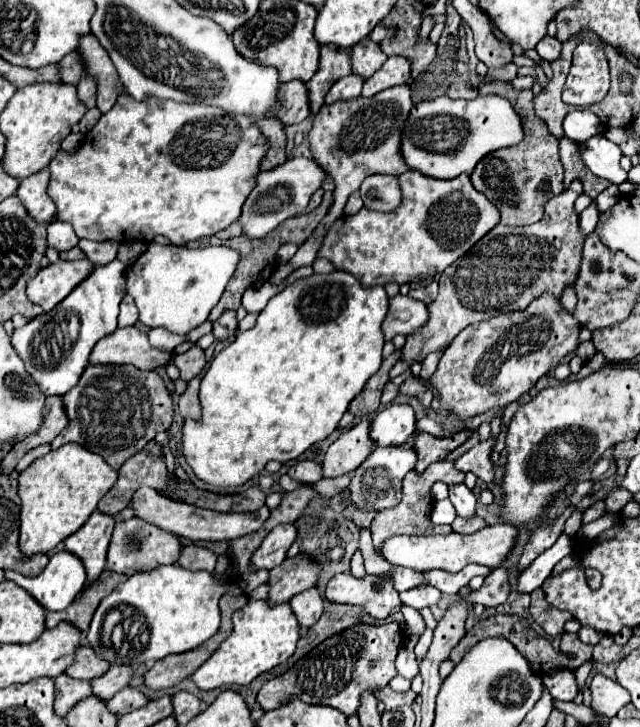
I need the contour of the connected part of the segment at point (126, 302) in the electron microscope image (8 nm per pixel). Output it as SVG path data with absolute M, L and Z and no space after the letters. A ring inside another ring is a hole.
M125 295L121 301L121 313L119 313L119 327L131 327L137 323L137 307L133 303L131 295Z

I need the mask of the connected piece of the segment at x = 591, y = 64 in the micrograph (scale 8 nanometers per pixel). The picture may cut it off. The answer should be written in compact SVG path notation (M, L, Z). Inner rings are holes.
M589 41L577 43L573 51L571 71L565 83L563 101L575 107L599 103L609 91L609 63L605 49Z

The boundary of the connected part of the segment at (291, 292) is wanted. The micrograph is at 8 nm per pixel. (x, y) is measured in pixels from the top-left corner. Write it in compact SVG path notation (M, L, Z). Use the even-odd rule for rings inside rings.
M343 271L329 275L313 273L271 297L267 307L259 313L255 327L237 333L235 341L211 361L211 367L201 379L201 419L185 419L181 429L181 449L193 473L215 487L239 487L259 475L271 459L281 463L293 461L313 443L329 437L351 399L359 395L367 379L381 367L385 343L381 319L387 313L387 301L389 297L383 287L363 287L355 277ZM327 285L327 295L321 293L319 303L317 289Z

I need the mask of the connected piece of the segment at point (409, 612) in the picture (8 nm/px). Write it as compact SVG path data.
M403 605L401 612L403 614L405 624L411 630L411 634L421 636L427 626L419 611L410 606Z

